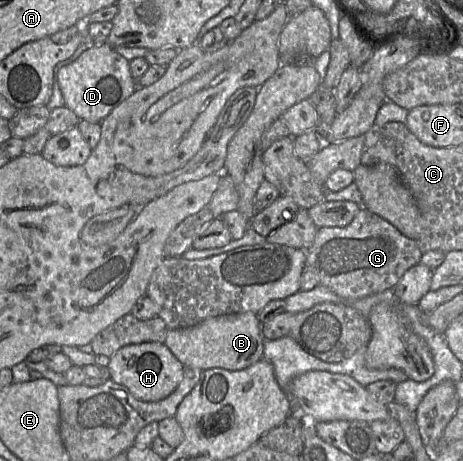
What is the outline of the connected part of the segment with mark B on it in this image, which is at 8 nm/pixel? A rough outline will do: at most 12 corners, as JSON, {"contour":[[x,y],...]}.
{"contour":[[252,312],[169,329],[184,367],[243,370],[264,353]]}

